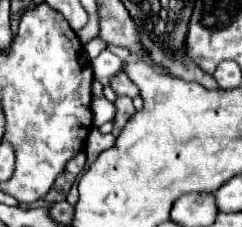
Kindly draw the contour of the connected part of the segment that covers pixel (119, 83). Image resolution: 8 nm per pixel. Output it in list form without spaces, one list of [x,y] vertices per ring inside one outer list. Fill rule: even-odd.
[[[119,71],[119,73],[115,75],[115,79],[111,79],[109,85],[111,85],[111,89],[113,89],[117,95],[127,95],[127,97],[137,97],[137,95],[139,95],[135,83],[131,83],[131,81],[127,79],[127,75],[123,75],[123,71]]]

